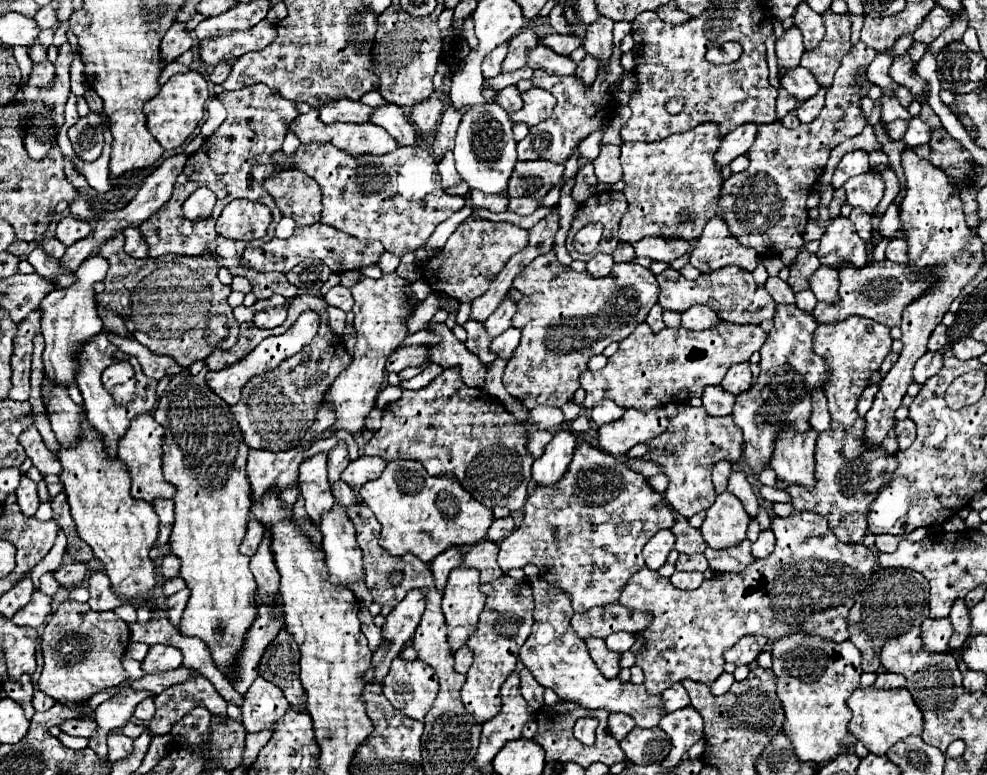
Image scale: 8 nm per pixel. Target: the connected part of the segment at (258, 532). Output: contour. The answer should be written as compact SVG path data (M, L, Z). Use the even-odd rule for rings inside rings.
M251 520L249 528L247 528L247 534L245 534L245 540L241 544L241 552L245 556L253 556L257 552L257 548L259 548L263 536L265 536L265 526L261 522L257 522L257 520Z

